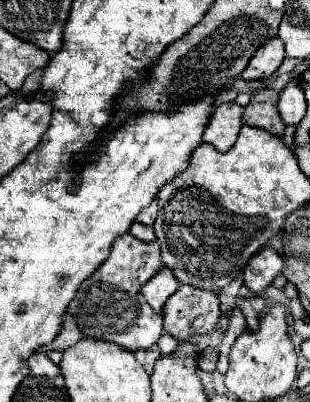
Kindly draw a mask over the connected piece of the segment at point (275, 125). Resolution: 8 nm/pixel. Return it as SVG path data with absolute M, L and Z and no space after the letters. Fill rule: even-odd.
M272 88L256 90L250 104L244 110L242 122L246 126L264 128L274 136L282 136L286 126L278 114L278 92Z

